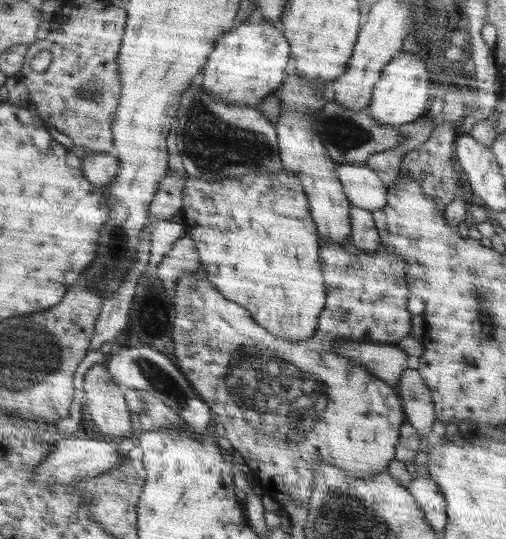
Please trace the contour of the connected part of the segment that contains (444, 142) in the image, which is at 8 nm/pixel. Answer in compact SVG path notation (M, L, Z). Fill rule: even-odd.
M438 122L434 126L430 138L418 150L407 153L401 164L401 168L407 170L407 178L417 179L417 184L421 186L423 194L435 200L443 212L459 188L456 184L459 170L453 159L453 143L456 143L457 137L458 134L453 130L453 125L451 126L450 122Z

